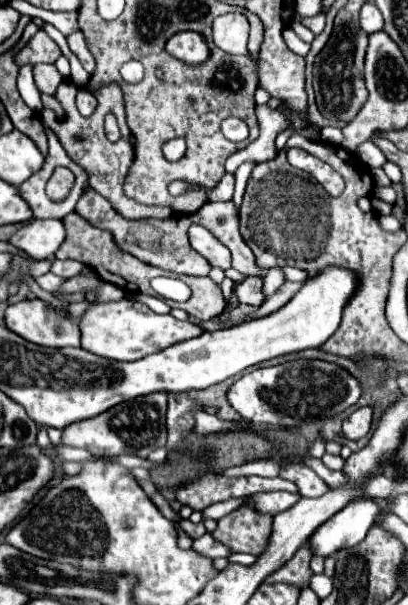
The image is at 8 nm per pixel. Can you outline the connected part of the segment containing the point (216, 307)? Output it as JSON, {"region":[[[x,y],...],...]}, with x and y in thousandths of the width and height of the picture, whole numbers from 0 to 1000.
{"region":[[[436,455],[436,461],[446,461],[471,478],[471,491],[456,501],[412,498],[417,507],[451,511],[461,521],[471,521],[490,531],[515,531],[515,527],[534,524],[549,514],[554,498],[544,491],[544,481],[520,468],[515,458]]]}

